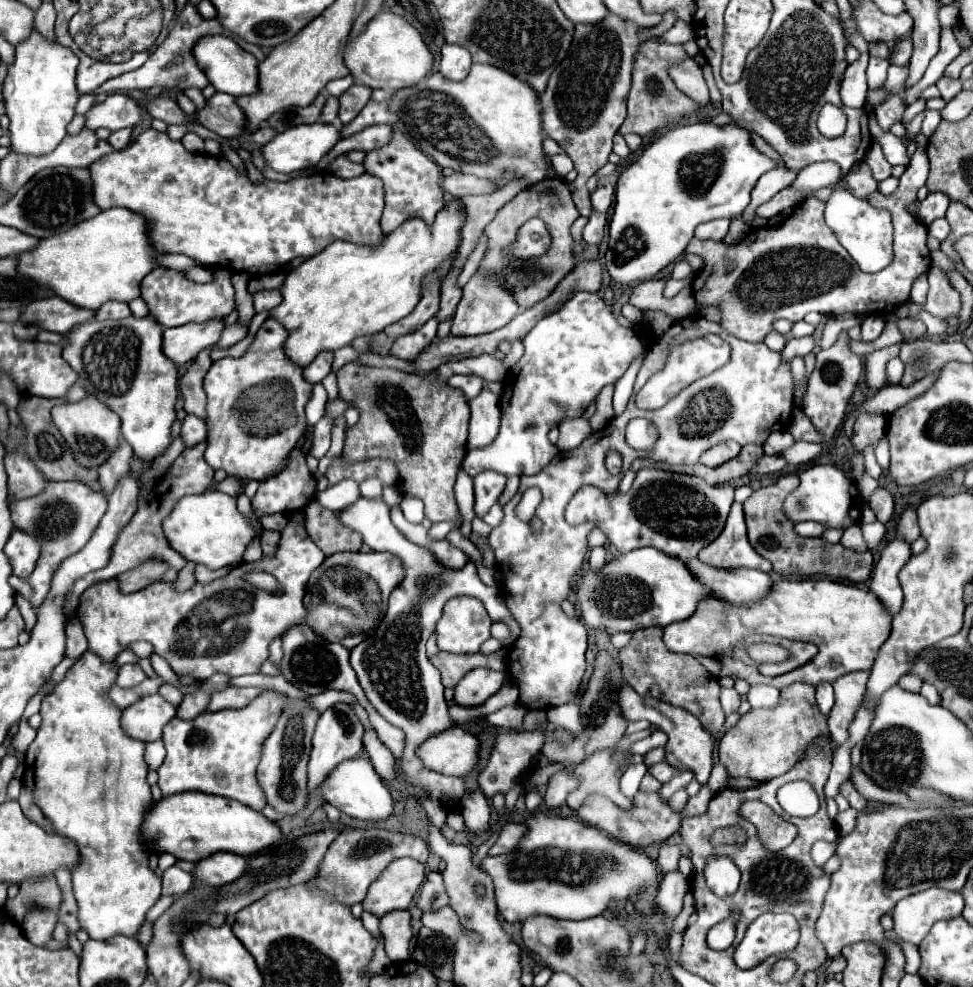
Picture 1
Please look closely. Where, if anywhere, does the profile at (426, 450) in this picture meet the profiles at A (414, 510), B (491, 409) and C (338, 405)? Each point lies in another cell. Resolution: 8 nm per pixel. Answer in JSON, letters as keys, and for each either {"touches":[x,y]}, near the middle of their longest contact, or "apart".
{"A":{"touches":[419,499]},"B":{"touches":[468,423]},"C":{"touches":[346,401]}}

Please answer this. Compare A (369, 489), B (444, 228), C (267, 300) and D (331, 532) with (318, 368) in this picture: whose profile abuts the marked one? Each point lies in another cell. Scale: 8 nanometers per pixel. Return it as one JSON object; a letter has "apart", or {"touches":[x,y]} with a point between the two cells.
{"A":"apart","B":{"touches":[316,355]},"C":"apart","D":"apart"}

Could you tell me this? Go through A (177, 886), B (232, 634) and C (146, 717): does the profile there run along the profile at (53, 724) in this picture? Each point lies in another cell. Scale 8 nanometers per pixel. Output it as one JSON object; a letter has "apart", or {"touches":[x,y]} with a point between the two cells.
{"A":{"touches":[160,886]},"B":{"touches":[99,656]},"C":{"touches":[125,732]}}

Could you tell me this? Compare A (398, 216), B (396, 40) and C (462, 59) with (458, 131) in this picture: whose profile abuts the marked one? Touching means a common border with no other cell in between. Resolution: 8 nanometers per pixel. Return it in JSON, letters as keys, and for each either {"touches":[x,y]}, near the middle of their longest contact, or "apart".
{"A":{"touches":[424,151]},"B":{"touches":[416,83]},"C":{"touches":[453,80]}}

